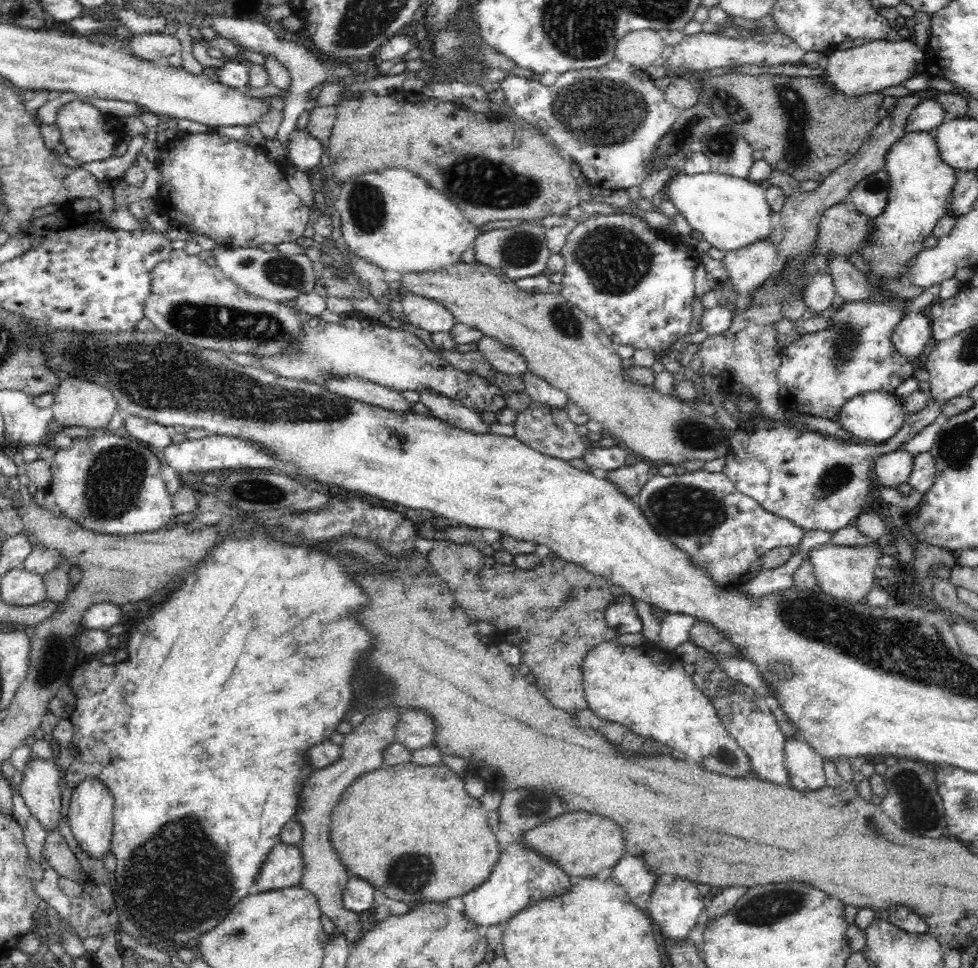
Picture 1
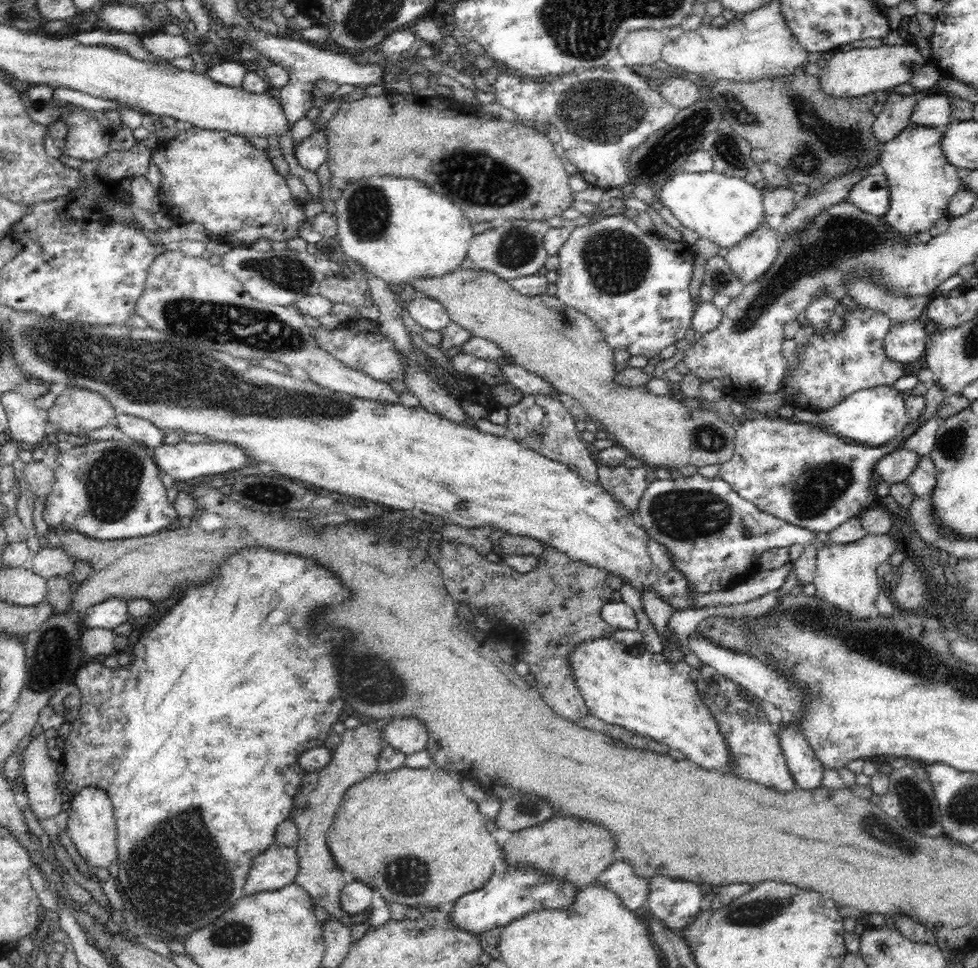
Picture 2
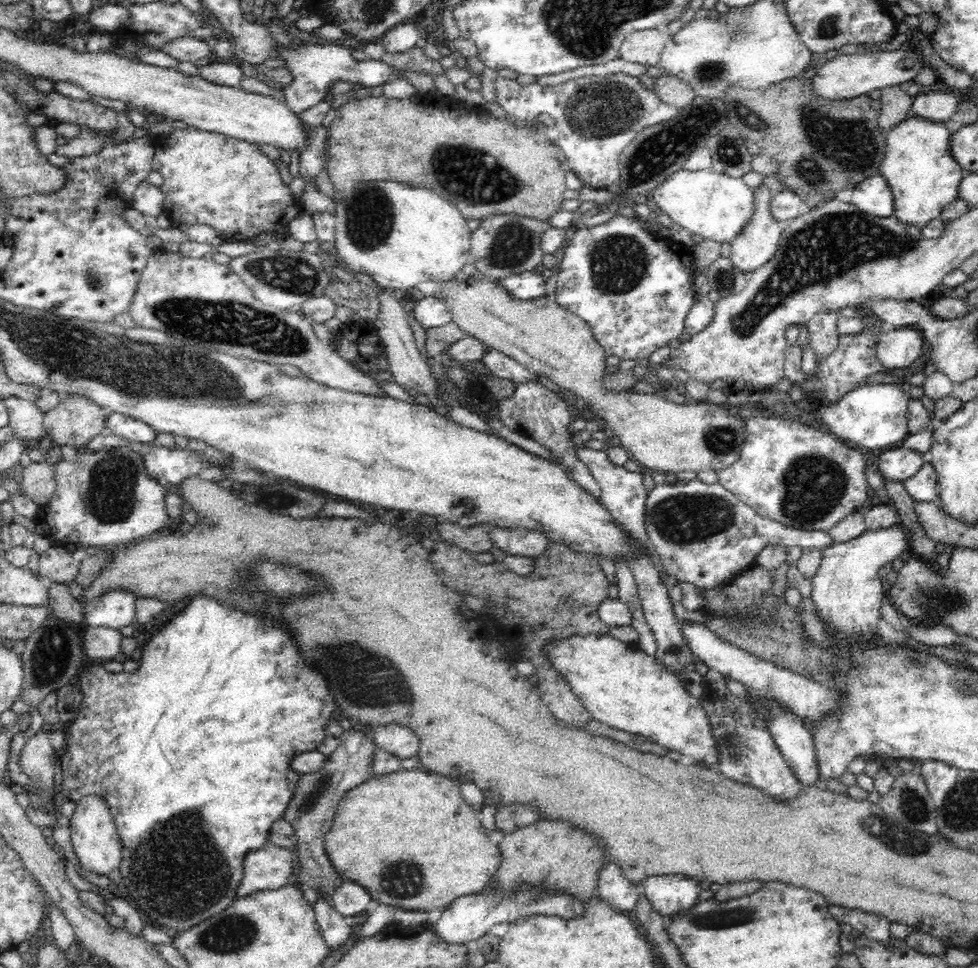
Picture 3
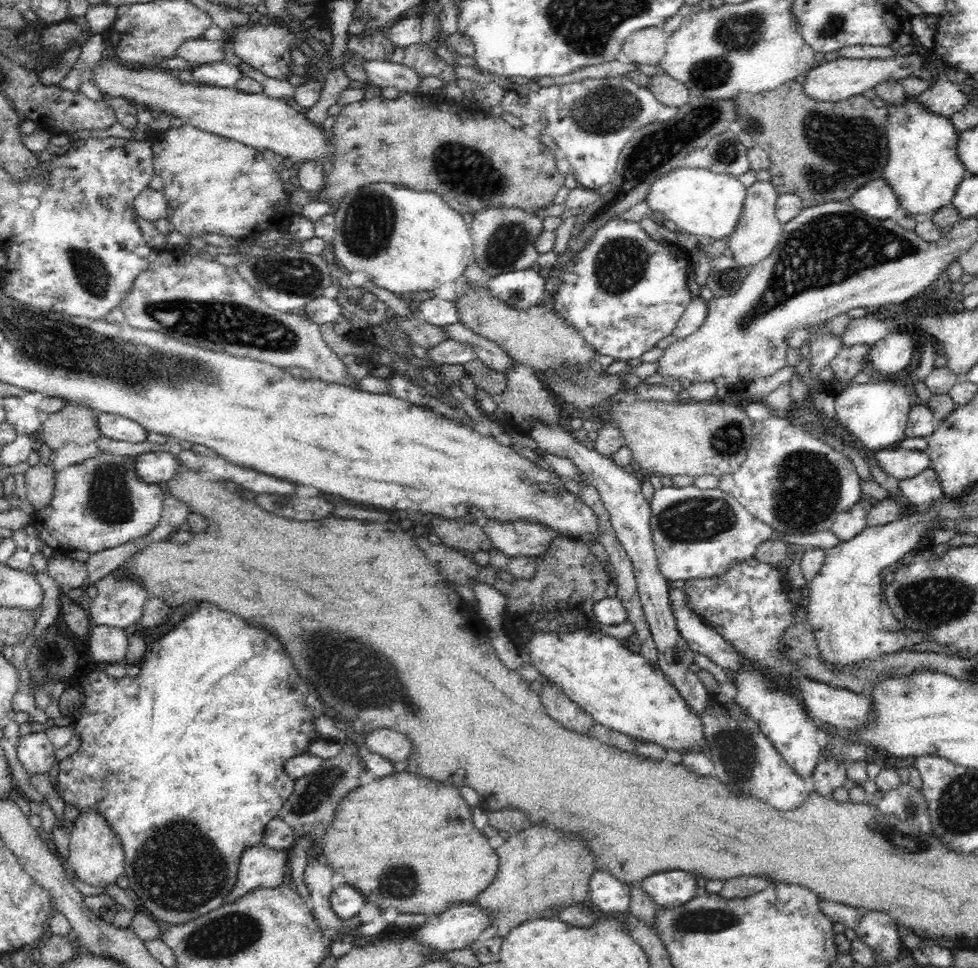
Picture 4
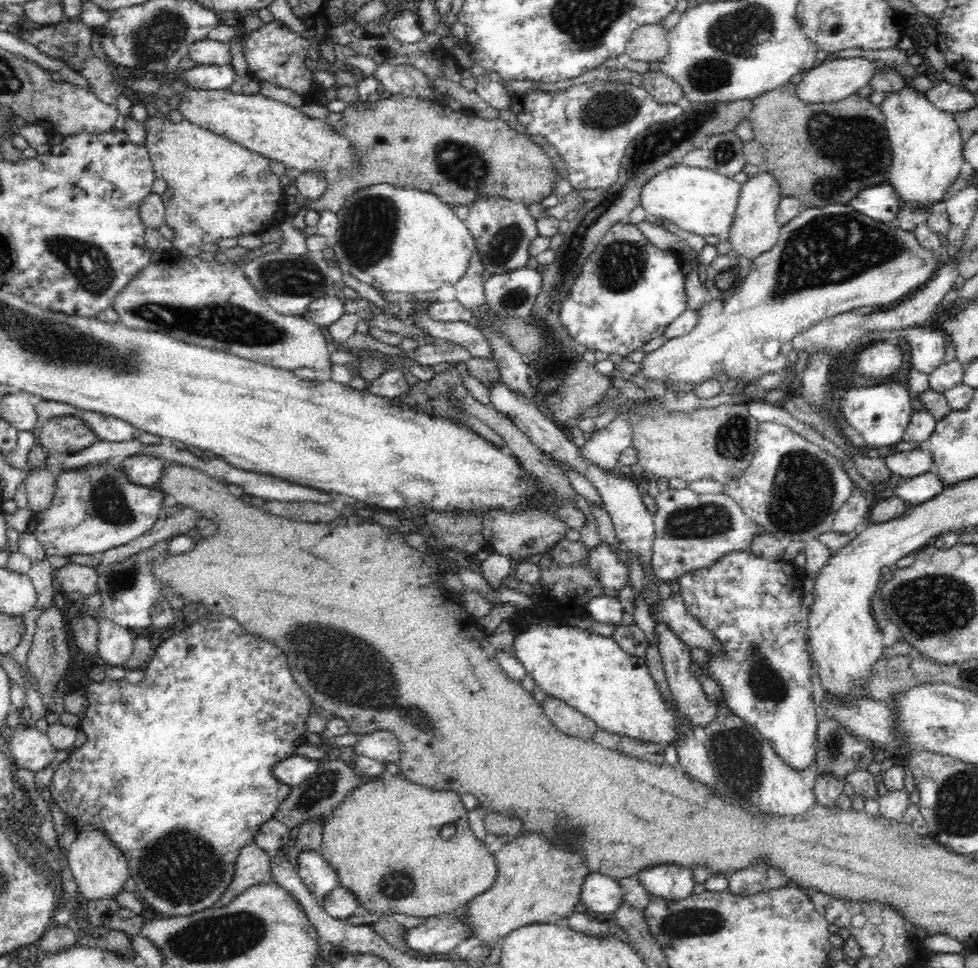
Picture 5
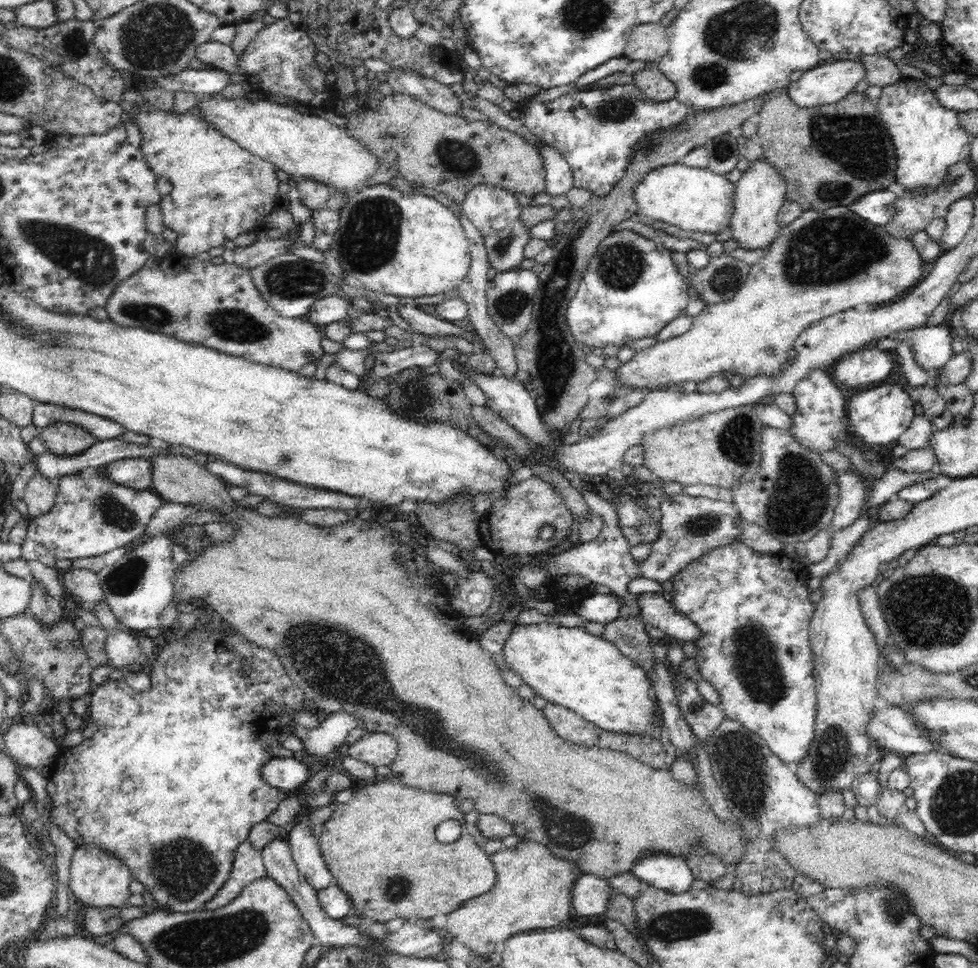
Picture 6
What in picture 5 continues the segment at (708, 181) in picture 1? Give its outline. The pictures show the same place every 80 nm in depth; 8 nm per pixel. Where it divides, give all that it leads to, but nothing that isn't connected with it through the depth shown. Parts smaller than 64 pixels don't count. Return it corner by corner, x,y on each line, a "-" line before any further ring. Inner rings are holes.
680,164
671,166
666,171
657,172
648,182
644,183
644,186
641,186
640,205
642,205
650,219
665,225
670,223
676,224
678,228
682,228
686,232
699,234
703,237
727,236
733,225
733,218
737,210
737,202
742,185
742,183
736,182
722,174
717,174
708,168
698,169

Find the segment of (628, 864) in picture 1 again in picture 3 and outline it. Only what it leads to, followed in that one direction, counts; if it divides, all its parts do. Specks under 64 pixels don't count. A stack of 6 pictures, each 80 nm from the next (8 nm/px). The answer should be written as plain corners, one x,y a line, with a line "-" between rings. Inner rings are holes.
610,863
601,870
598,876
598,882
595,890
603,900
609,900
610,904
616,906
618,910
627,910
632,912
633,908
641,901
643,892
642,882
633,882
625,874
625,868
618,866
616,863

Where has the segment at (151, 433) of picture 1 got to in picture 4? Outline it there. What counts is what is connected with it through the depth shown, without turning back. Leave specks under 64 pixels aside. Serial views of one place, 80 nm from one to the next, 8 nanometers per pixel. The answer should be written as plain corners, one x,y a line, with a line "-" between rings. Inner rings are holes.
100,413
98,414
97,423
102,437
130,443
140,443
148,440
148,430
129,418

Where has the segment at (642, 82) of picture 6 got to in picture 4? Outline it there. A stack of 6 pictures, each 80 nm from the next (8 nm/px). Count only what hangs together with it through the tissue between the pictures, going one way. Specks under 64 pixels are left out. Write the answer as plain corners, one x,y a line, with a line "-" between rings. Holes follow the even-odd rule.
661,71
650,77
647,89
666,106
680,108
692,98
685,84

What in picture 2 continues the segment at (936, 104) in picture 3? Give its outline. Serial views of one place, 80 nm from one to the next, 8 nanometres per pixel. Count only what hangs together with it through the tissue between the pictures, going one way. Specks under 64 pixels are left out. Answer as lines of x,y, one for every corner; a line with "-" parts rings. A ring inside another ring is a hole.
940,91
937,95
924,96
919,100
913,108
909,122
944,129
951,124
950,110
950,95

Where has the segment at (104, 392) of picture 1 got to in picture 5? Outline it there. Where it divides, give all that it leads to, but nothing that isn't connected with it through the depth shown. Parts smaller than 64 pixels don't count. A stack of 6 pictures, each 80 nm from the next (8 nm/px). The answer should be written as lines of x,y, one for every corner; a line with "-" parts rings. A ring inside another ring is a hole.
75,414
52,418
40,430
40,446
52,454
65,451
80,451
101,439
81,416

